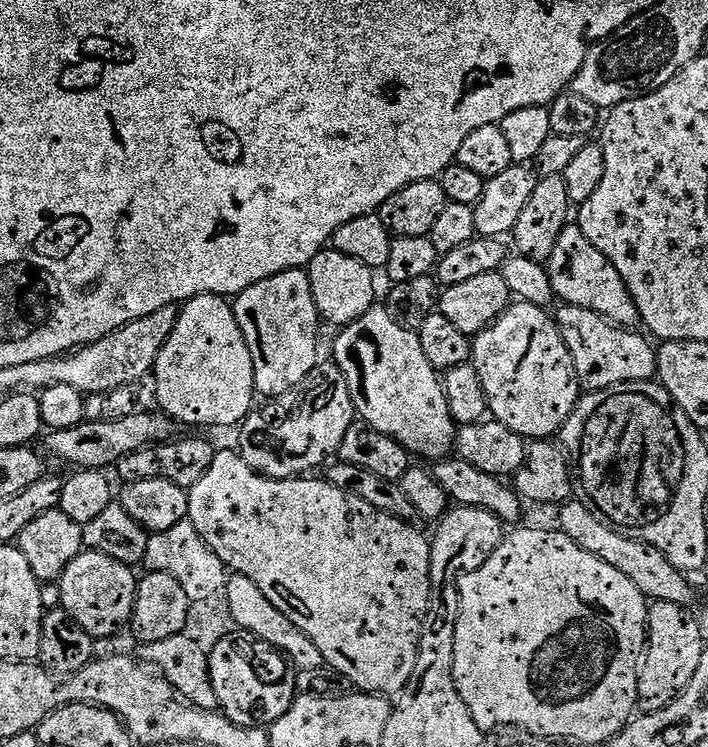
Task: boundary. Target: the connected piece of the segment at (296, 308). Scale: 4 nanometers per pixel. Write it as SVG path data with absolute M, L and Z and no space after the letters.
M295 268L274 274L241 292L234 307L246 346L250 346L250 358L254 358L257 393L261 397L284 396L291 388L299 389L318 367L316 335L322 329L307 271Z

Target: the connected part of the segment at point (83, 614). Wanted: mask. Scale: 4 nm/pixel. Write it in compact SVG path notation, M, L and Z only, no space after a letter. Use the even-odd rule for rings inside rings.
M85 550L66 566L60 576L59 603L70 614L70 618L86 630L93 638L112 638L120 627L132 619L136 605L138 576L129 565L118 562L101 552Z

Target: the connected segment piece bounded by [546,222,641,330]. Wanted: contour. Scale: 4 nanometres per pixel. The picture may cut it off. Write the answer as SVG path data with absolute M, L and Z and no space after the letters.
M569 223L562 230L558 242L554 242L554 254L550 254L546 267L552 294L557 301L594 310L599 316L629 330L641 323L640 311L626 282L622 282L622 274L618 274L610 258L606 258L606 254L582 234L579 223Z

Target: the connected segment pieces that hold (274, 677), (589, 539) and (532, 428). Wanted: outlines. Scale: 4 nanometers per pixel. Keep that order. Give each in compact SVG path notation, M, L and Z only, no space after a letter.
M233 634L222 638L222 642L215 644L210 652L211 655L208 658L210 678L214 686L214 694L220 703L219 711L223 712L226 718L241 724L243 728L255 728L271 725L273 720L282 718L282 714L286 714L290 697L293 695L291 676L294 672L291 667L286 666L281 653L258 637L247 634Z
M584 502L565 503L559 509L559 512L561 511L559 531L569 536L578 546L582 546L582 550L622 570L622 574L626 574L626 578L630 578L630 582L634 582L634 586L638 586L638 590L642 590L642 594L648 597L649 601L665 600L681 606L689 603L687 600L692 596L692 588L688 585L689 577L685 573L675 568L657 548L644 544L641 540L631 540L621 532L616 532L610 526L606 526L603 519L597 513L595 516L591 510L593 511Z
M509 303L504 313L472 340L470 363L476 368L482 390L488 399L488 410L502 426L514 430L525 441L555 437L579 402L582 389L574 370L574 358L566 346L555 319L538 304Z

